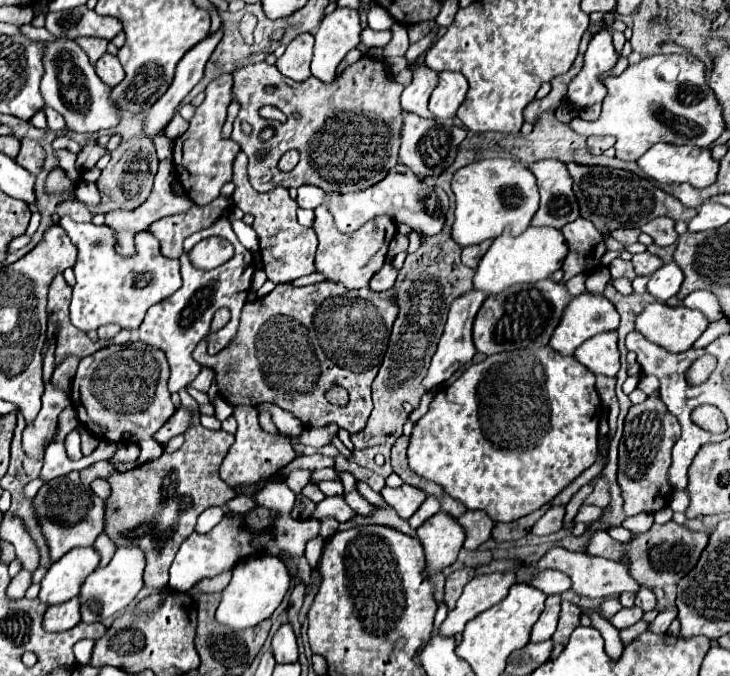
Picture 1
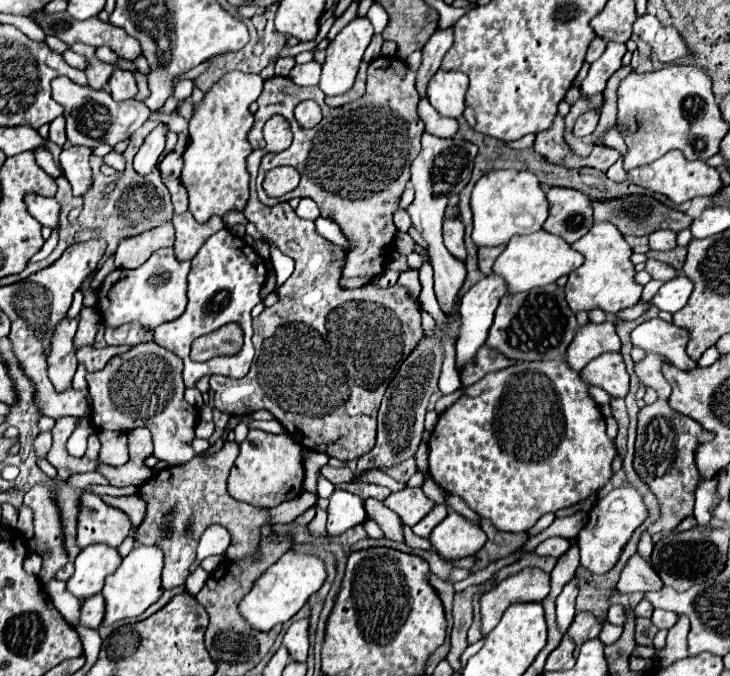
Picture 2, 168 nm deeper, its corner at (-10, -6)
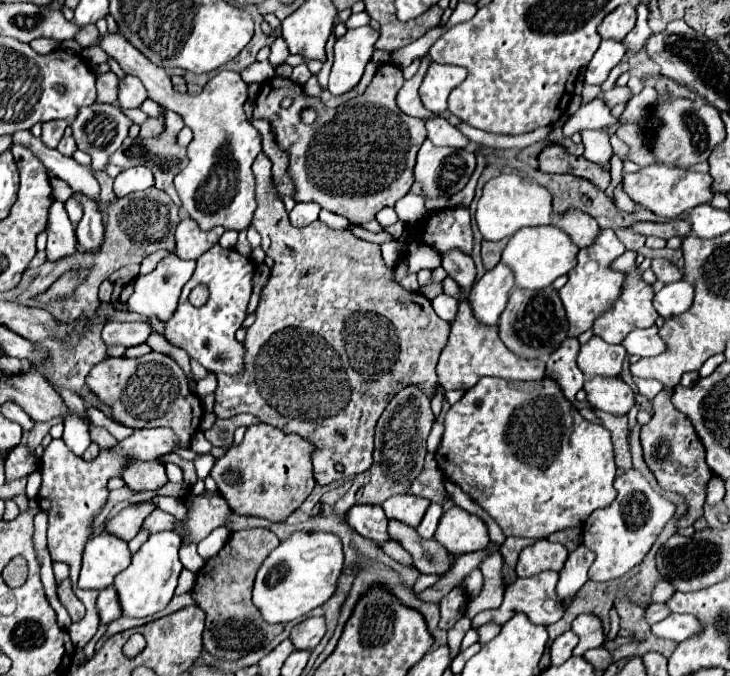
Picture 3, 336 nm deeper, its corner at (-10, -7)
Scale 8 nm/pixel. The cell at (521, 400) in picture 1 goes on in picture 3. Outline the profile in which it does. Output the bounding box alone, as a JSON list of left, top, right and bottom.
[436,376,616,538]

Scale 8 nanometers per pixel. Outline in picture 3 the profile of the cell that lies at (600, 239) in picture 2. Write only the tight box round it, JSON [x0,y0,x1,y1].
[558,228,626,336]

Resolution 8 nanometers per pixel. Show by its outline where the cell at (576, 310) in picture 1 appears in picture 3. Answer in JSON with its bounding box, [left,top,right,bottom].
[578,336,626,378]

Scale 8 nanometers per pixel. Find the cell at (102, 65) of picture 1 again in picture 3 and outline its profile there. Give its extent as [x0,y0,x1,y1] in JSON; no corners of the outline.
[118,76,146,108]

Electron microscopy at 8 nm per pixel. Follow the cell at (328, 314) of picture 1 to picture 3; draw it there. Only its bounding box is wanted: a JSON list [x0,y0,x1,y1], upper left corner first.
[214,152,450,484]

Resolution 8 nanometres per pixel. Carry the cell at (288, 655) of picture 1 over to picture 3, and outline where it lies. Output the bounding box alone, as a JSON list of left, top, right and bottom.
[290,618,326,650]

